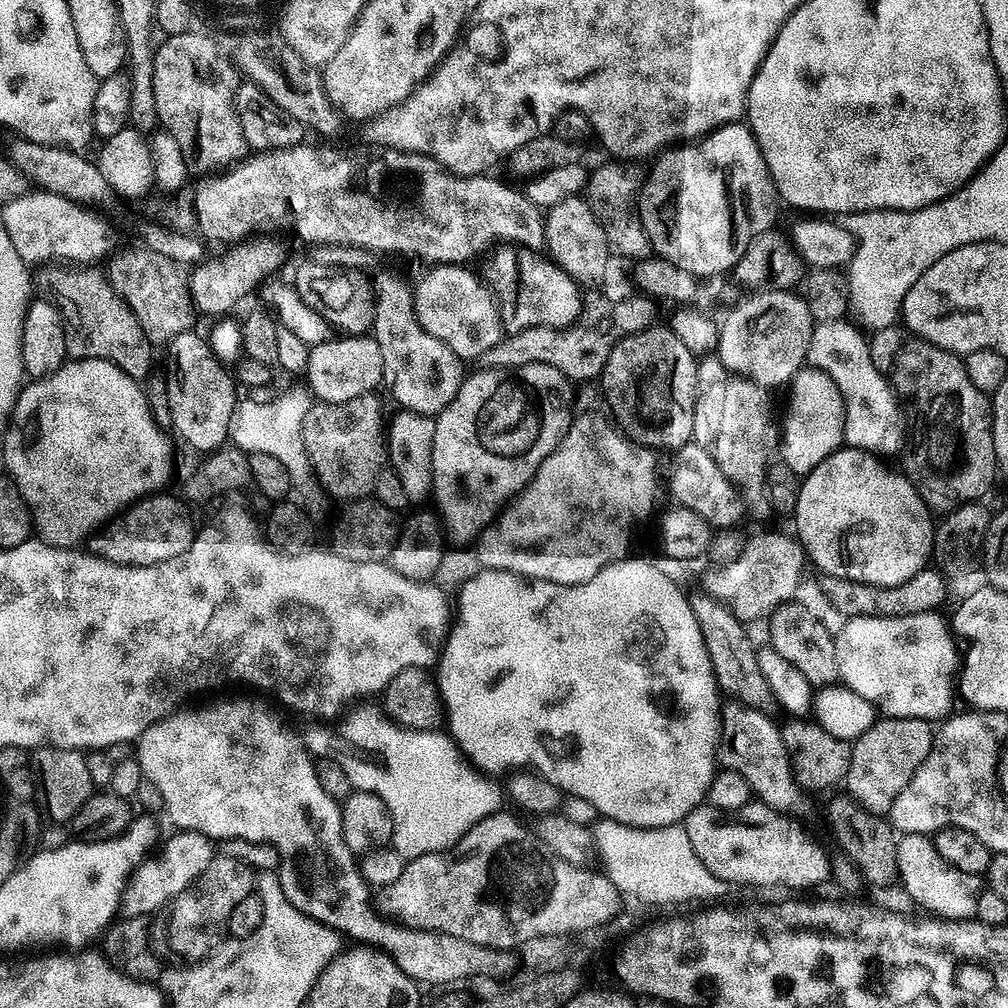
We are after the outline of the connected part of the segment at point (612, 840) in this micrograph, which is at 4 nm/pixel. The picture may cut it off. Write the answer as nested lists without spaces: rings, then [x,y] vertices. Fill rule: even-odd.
[[[597,819],[590,828],[590,840],[595,855],[600,856],[603,871],[615,882],[621,893],[637,896],[648,904],[684,904],[687,900],[712,902],[726,889],[720,880],[694,854],[690,838],[680,824],[666,824],[657,828],[635,828],[617,820]]]

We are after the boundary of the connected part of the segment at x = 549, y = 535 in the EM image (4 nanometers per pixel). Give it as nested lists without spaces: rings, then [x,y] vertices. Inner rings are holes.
[[[588,424],[571,425],[560,445],[538,466],[534,478],[480,533],[474,549],[484,568],[513,572],[529,580],[555,584],[581,584],[614,560],[625,559],[632,544],[632,527],[651,512],[660,500],[662,480],[656,473],[657,453],[633,442],[619,427],[604,428],[591,444]]]

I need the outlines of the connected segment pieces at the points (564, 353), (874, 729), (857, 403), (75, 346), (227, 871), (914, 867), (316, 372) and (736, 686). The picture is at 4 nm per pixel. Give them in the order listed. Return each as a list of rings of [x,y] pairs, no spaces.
[[[644,294],[635,295],[629,300],[596,300],[589,308],[587,305],[576,319],[576,323],[568,328],[534,326],[505,335],[499,344],[480,356],[479,363],[486,368],[517,368],[527,364],[545,364],[554,366],[571,381],[595,381],[610,350],[617,342],[630,334],[653,327],[653,301]]]
[[[880,718],[875,724],[869,724],[866,734],[852,744],[848,774],[842,781],[843,787],[848,787],[845,788],[847,795],[869,812],[887,813],[894,798],[898,798],[918,766],[922,766],[926,754],[930,754],[933,735],[933,725],[927,720]]]
[[[851,319],[822,320],[812,329],[807,363],[825,372],[841,391],[845,402],[843,443],[889,458],[905,447],[904,416],[900,413],[901,401],[896,389],[874,366],[869,343],[869,337]]]
[[[44,266],[34,276],[34,284],[42,291],[43,299],[49,300],[60,312],[64,319],[64,333],[66,334],[66,350],[69,357],[83,358],[85,356],[100,356],[103,360],[114,362],[130,378],[141,382],[149,379],[148,371],[152,368],[152,351],[154,345],[146,338],[142,326],[138,326],[138,318],[132,312],[131,306],[123,295],[99,272],[96,266]]]
[[[231,854],[213,855],[206,870],[189,888],[176,895],[168,912],[168,948],[184,962],[199,962],[220,947],[228,931],[230,913],[242,898],[253,895],[254,872]]]
[[[906,832],[896,842],[896,875],[904,883],[908,896],[925,908],[925,913],[942,920],[971,920],[978,910],[978,894],[982,891],[981,877],[966,874],[958,866],[950,866],[938,854],[936,841],[922,832]]]
[[[372,334],[339,335],[337,338],[309,347],[306,375],[309,384],[307,387],[317,401],[326,404],[350,402],[350,398],[375,393],[376,387],[379,389],[383,385],[382,349]]]
[[[707,594],[692,596],[690,603],[694,610],[694,618],[698,618],[698,626],[702,630],[702,638],[706,642],[706,650],[710,654],[710,664],[716,675],[719,691],[733,701],[751,708],[768,710],[773,707],[772,691],[758,670],[757,651],[752,648],[752,640],[741,620],[722,602]]]

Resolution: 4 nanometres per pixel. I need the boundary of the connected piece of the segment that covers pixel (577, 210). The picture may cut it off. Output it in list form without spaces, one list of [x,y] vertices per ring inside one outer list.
[[[583,195],[571,196],[547,209],[544,216],[544,242],[547,253],[577,285],[592,284],[608,272],[610,249],[606,234],[596,217],[596,209]]]

